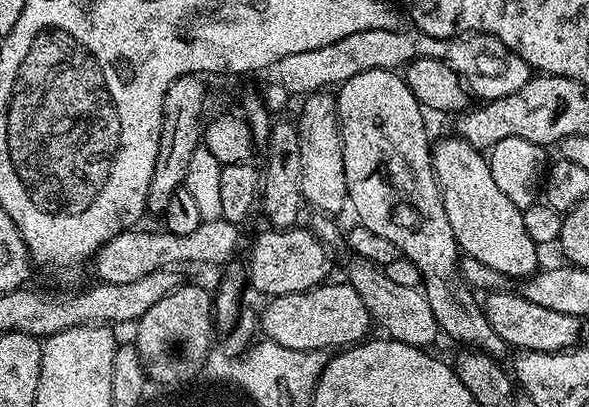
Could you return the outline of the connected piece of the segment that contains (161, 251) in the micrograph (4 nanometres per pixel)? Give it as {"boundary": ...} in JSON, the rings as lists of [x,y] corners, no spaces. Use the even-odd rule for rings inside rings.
{"boundary":[[[218,218],[217,221],[204,221],[197,226],[196,231],[188,235],[177,236],[166,230],[149,232],[147,230],[123,230],[102,246],[95,254],[93,265],[97,278],[111,284],[128,284],[150,272],[179,266],[177,264],[219,264],[226,263],[233,252],[234,223]]]}

